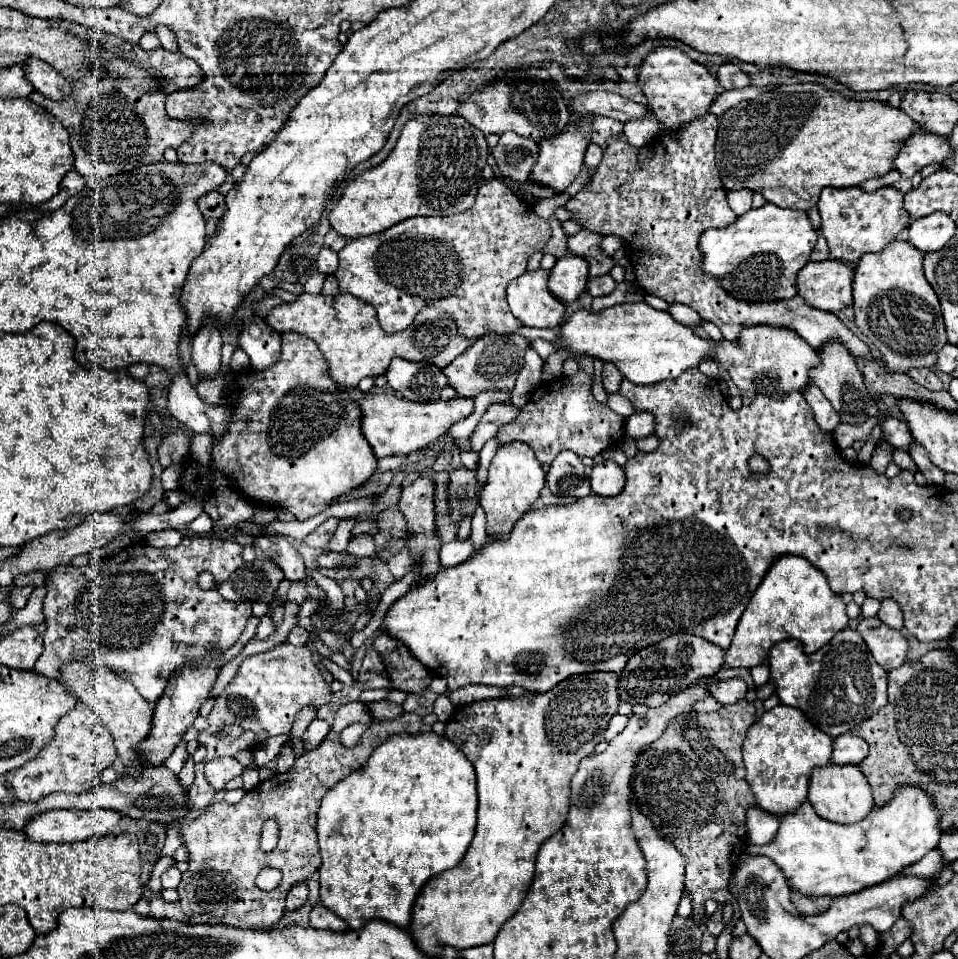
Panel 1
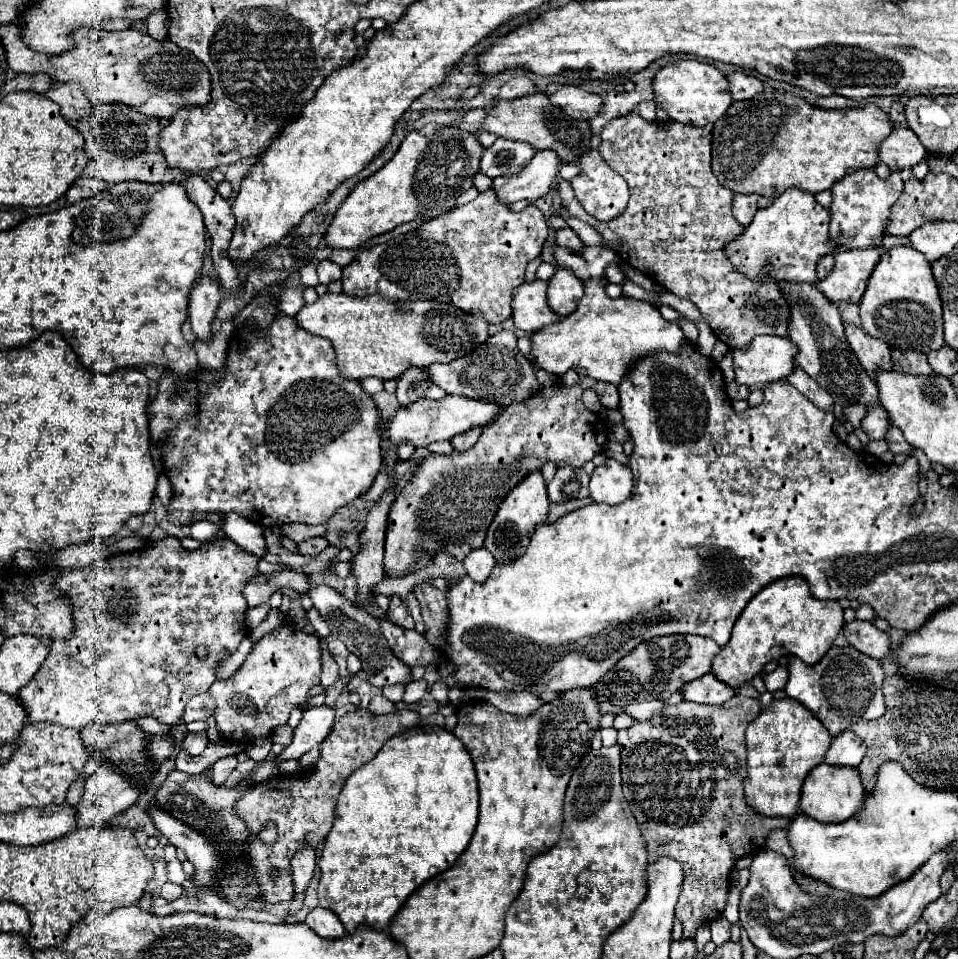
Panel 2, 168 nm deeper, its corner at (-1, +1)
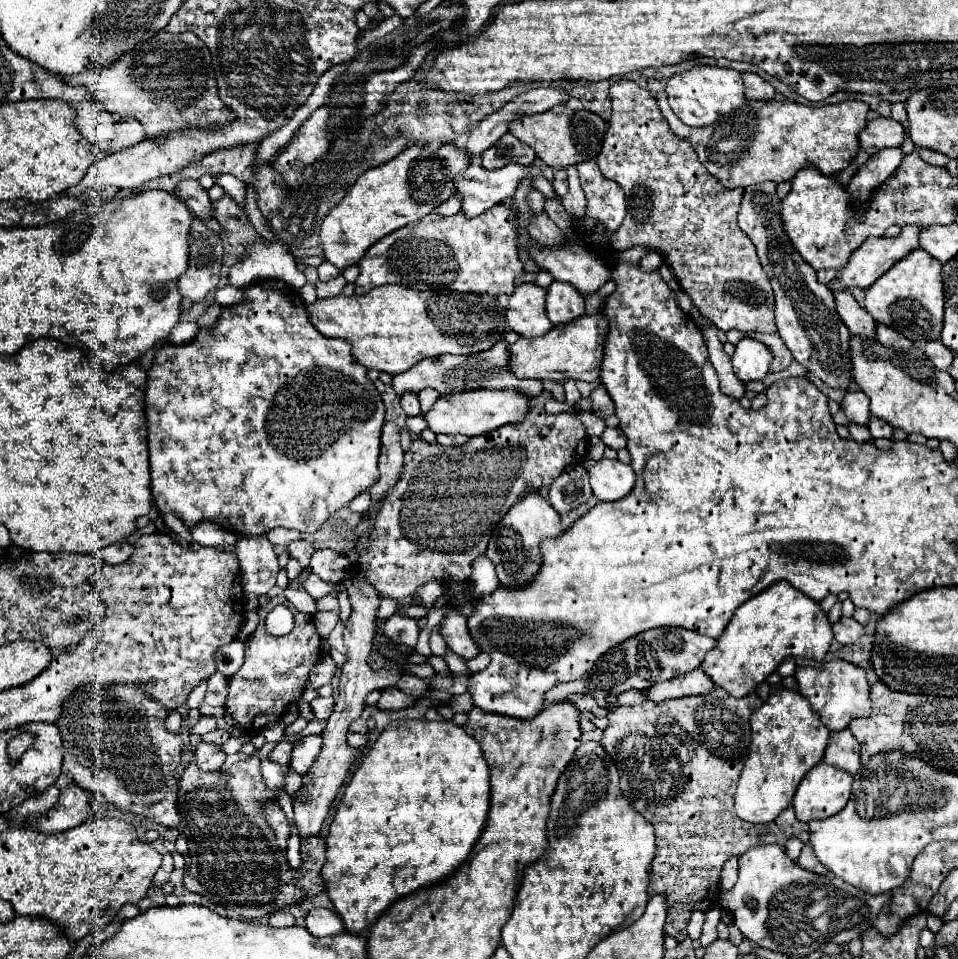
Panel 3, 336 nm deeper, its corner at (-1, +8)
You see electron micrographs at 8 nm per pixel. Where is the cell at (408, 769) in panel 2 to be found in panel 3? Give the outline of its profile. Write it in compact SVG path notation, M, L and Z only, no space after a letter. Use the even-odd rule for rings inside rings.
M406 718L390 722L346 784L346 796L338 804L326 838L328 848L322 878L348 932L358 934L366 930L396 900L452 876L480 840L488 822L488 810L490 770L478 742L462 726L450 720L428 722Z

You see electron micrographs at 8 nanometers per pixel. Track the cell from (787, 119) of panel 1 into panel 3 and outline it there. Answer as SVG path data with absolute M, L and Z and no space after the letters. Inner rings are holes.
M664 90L656 94L656 102L670 130L692 144L706 170L726 188L746 188L766 180L776 184L788 182L806 166L818 166L824 174L836 176L854 160L856 152L860 150L858 134L862 132L870 110L868 104L858 100L846 100L818 108L788 100L750 100L732 116L724 116L708 128L688 128L668 106L668 96Z

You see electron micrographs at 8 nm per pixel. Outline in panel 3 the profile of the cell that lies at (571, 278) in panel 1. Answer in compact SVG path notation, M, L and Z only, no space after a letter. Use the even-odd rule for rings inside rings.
M554 280L546 294L546 314L554 326L572 322L584 314L584 296L572 284Z

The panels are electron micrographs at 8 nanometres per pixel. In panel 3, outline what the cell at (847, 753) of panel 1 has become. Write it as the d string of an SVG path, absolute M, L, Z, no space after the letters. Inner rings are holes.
M848 728L840 732L832 732L830 742L826 746L824 762L842 768L850 774L856 774L860 770L860 746Z

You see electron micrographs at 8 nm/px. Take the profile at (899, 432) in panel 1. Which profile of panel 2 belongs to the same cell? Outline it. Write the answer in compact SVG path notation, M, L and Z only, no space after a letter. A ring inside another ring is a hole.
M874 403L868 409L868 415L862 419L862 429L870 439L884 439L890 429L890 419L880 403Z

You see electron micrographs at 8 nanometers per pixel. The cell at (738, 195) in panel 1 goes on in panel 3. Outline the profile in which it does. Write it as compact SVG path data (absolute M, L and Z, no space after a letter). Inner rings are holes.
M762 182L744 188L738 226L756 246L760 264L772 284L778 334L784 340L786 348L792 352L794 360L798 360L824 384L832 388L848 388L848 384L852 382L848 352L850 332L836 312L832 290L816 280L816 270L796 252L796 248L788 240L782 226L780 204L782 200L776 196L774 182Z

